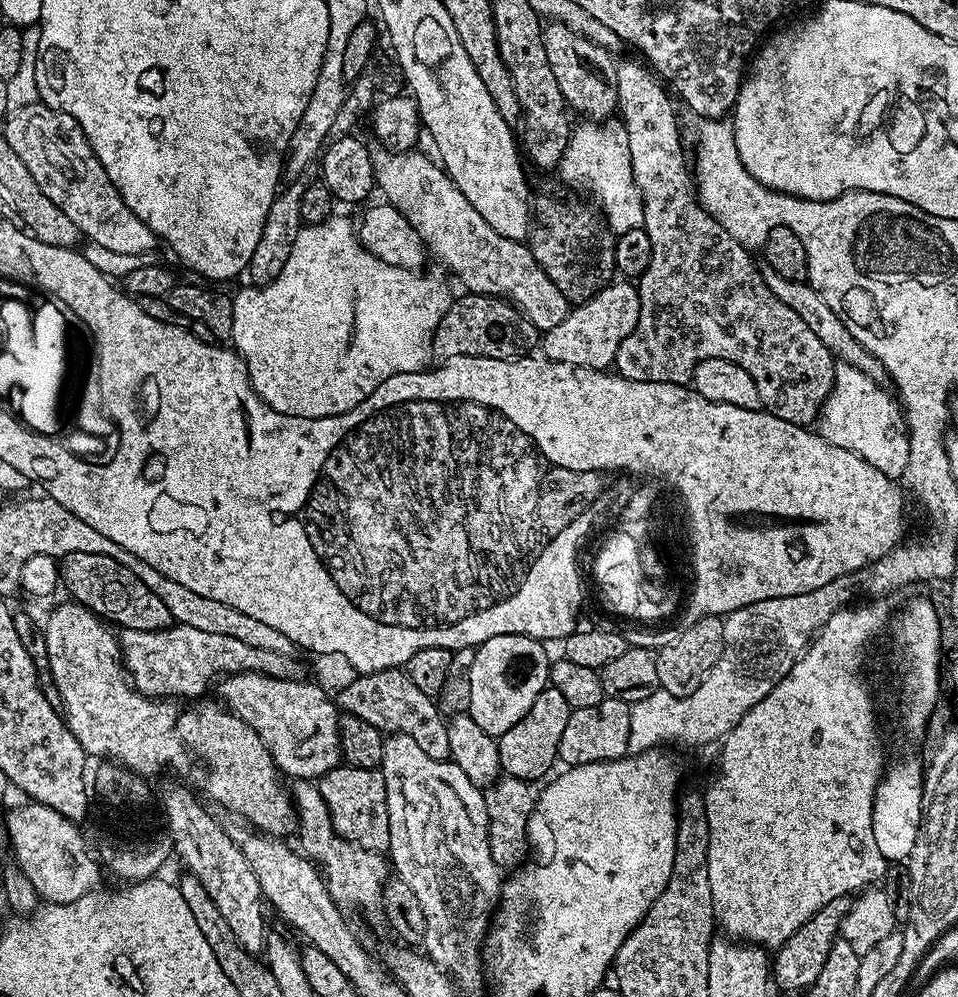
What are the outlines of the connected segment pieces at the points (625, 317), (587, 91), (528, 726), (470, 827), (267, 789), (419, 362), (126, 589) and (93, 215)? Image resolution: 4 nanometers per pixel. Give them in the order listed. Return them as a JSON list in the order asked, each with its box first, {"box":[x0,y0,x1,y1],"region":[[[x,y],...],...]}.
[{"box":[543,278,639,369],"region":[[[624,278],[609,282],[601,292],[591,296],[583,304],[575,305],[569,311],[568,317],[558,326],[554,326],[554,330],[543,333],[543,359],[553,364],[572,364],[576,368],[607,369],[616,359],[618,346],[622,346],[622,342],[633,332],[638,321],[639,287]]]},{"box":[543,22,618,122],"region":[[[548,22],[543,25],[544,45],[546,46],[546,58],[550,58],[550,70],[554,70],[554,79],[558,81],[558,90],[562,90],[562,98],[569,109],[578,112],[585,112],[585,117],[596,122],[604,122],[608,116],[617,111],[618,90],[616,89],[616,65],[613,53],[596,45],[589,38],[582,34],[575,33],[574,30],[561,22]]]},{"box":[498,686,572,782],"region":[[[551,686],[544,688],[538,698],[534,698],[534,706],[506,734],[498,737],[498,754],[503,775],[513,776],[519,780],[536,782],[539,776],[547,777],[548,771],[558,760],[558,742],[562,742],[562,730],[566,730],[566,722],[570,718],[572,709],[566,698],[558,694],[558,690]]]},{"box":[378,734,502,981],"region":[[[392,734],[385,739],[382,762],[378,771],[383,774],[386,782],[386,806],[390,814],[390,846],[387,855],[390,857],[391,867],[398,879],[406,882],[410,890],[414,890],[414,895],[418,897],[418,902],[422,905],[422,914],[426,914],[426,938],[422,945],[423,951],[435,962],[437,968],[447,973],[453,981],[476,980],[482,976],[482,945],[490,931],[490,917],[499,905],[502,887],[502,869],[494,862],[488,841],[488,801],[485,793],[481,785],[470,782],[470,778],[466,778],[466,773],[452,759],[430,758],[430,754],[426,754],[426,750],[422,750],[422,746],[418,746],[418,742],[414,742],[414,738],[409,736]]]},{"box":[176,698,297,838],"region":[[[200,698],[195,701],[196,704],[189,712],[181,711],[176,721],[176,731],[183,743],[186,745],[189,753],[193,752],[202,763],[208,767],[208,792],[224,808],[229,808],[232,814],[248,821],[254,828],[268,833],[270,836],[279,838],[287,837],[288,831],[293,831],[297,823],[296,809],[294,801],[290,795],[289,789],[284,788],[285,781],[282,779],[282,773],[276,767],[274,758],[270,750],[258,738],[258,734],[242,718],[238,718],[235,712],[224,707],[223,703],[215,699],[204,700]]]},{"box":[230,214,450,420],"region":[[[333,214],[327,220],[320,220],[316,224],[304,224],[297,238],[294,239],[293,249],[278,278],[264,287],[245,286],[246,288],[240,293],[232,296],[234,330],[230,341],[231,347],[244,359],[248,377],[256,393],[274,411],[286,414],[288,417],[297,416],[307,420],[346,414],[366,398],[370,398],[370,394],[374,394],[374,390],[386,378],[394,374],[421,371],[429,363],[432,356],[432,335],[448,309],[450,295],[448,296],[447,286],[438,277],[424,275],[406,269],[391,268],[386,262],[380,261],[374,254],[366,251],[360,244],[353,221],[348,221],[344,216]]]},{"box":[59,552,173,631],"region":[[[70,552],[59,561],[61,587],[71,595],[75,603],[86,605],[88,609],[109,621],[114,620],[123,629],[136,629],[154,631],[164,629],[173,623],[172,615],[162,600],[158,598],[134,572],[130,571],[118,560],[102,554],[91,554],[85,552]]]},{"box":[2,102,158,254],"region":[[[37,102],[15,109],[3,124],[2,135],[6,142],[10,142],[14,154],[22,158],[42,194],[46,194],[46,198],[50,198],[50,202],[74,222],[83,237],[121,254],[146,254],[155,249],[158,238],[150,226],[126,206],[122,194],[118,194],[102,162],[98,162],[94,150],[88,145],[80,123],[70,118],[70,114]]]}]

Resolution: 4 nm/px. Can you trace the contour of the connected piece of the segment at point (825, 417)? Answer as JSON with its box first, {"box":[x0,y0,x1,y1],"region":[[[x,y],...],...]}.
{"box":[818,363,912,478],"region":[[[837,363],[832,393],[824,399],[818,417],[818,431],[826,442],[857,452],[862,458],[875,462],[882,474],[900,478],[912,459],[908,422],[897,397],[888,396],[886,390],[885,385],[868,378],[854,366]]]}

